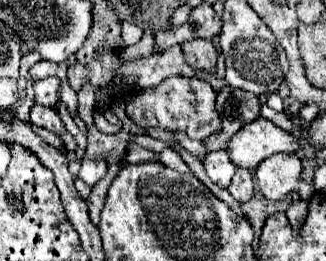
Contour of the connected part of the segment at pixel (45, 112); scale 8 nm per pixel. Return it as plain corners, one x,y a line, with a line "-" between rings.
34,104
32,112
30,112
30,120
32,120
32,124
36,124
40,128
46,128
46,130
54,132
56,136
60,136
60,140
62,140
62,144
64,144
64,148
68,152
78,148
76,140
72,138
72,134
68,134
68,130
64,128
64,124
62,124
62,120
60,120
60,116
56,114
54,108
46,108
46,106

